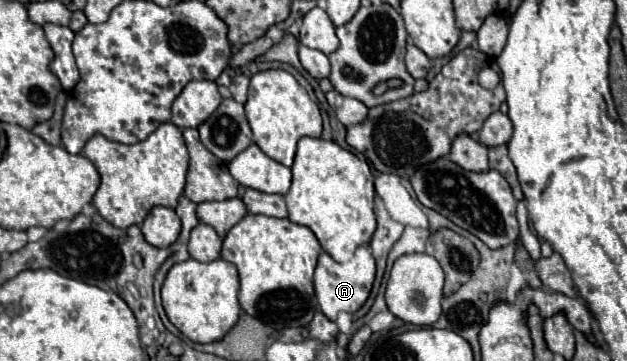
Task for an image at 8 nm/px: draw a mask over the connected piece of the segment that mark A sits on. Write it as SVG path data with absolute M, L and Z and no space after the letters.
M361 246L355 252L355 256L345 264L335 262L327 252L321 252L317 268L315 268L315 296L317 296L321 312L329 320L337 320L339 312L349 312L349 314L357 312L369 298L373 280L375 280L375 260L373 260L369 248Z

